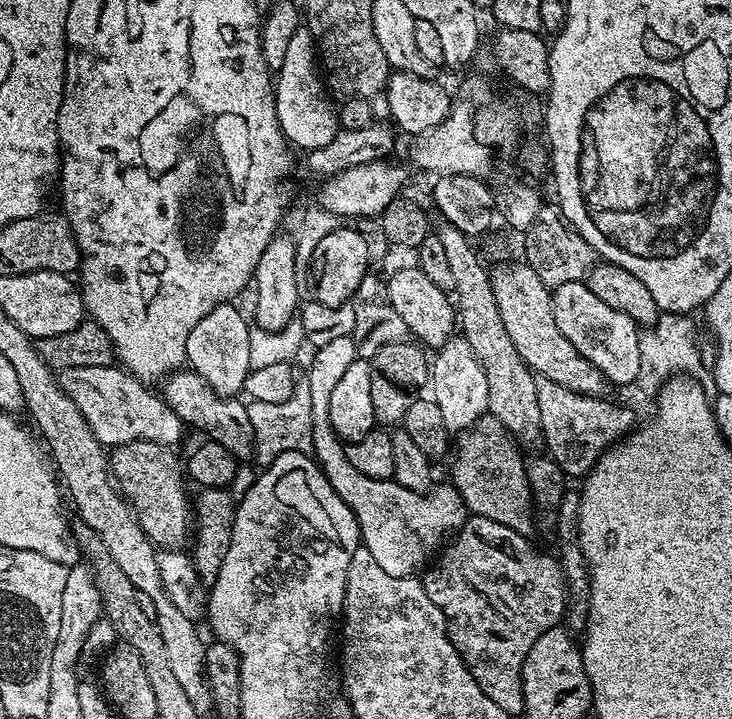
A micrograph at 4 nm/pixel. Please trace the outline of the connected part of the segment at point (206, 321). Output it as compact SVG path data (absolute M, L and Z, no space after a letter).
M227 303L206 314L190 332L187 363L219 396L234 398L243 391L251 372L249 330L250 326L241 319L237 307Z

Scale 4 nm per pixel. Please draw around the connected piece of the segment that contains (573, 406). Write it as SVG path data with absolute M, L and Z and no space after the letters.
M536 376L538 410L542 414L543 443L548 443L547 455L558 462L565 477L583 478L591 472L600 455L607 448L633 431L632 412L600 396L575 392L566 386L558 386L545 376Z

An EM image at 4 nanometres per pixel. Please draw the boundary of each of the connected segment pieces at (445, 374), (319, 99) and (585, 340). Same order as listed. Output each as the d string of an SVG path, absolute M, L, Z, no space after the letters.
M453 335L443 346L435 349L430 360L431 388L431 399L436 401L438 410L442 410L449 433L463 432L488 412L486 374L482 374L482 366L478 366L478 358L474 358L474 350L470 350L470 342L466 342L463 335Z
M300 26L291 38L282 68L274 76L274 91L280 131L284 133L289 145L296 147L297 144L303 150L311 150L326 146L326 142L334 138L338 131L338 116L324 97L326 88L318 71L316 42L308 33L307 27Z
M562 282L551 289L554 322L558 322L558 330L566 334L570 346L586 358L604 376L609 385L635 385L639 368L639 340L641 329L622 310L614 310L614 306L606 306L594 290L590 290L583 282Z

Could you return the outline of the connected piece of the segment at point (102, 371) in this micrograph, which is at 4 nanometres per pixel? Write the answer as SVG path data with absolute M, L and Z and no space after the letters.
M78 366L59 373L62 390L80 411L80 416L105 446L149 440L173 446L180 440L182 425L178 414L170 410L159 395L147 392L145 385L120 366Z

